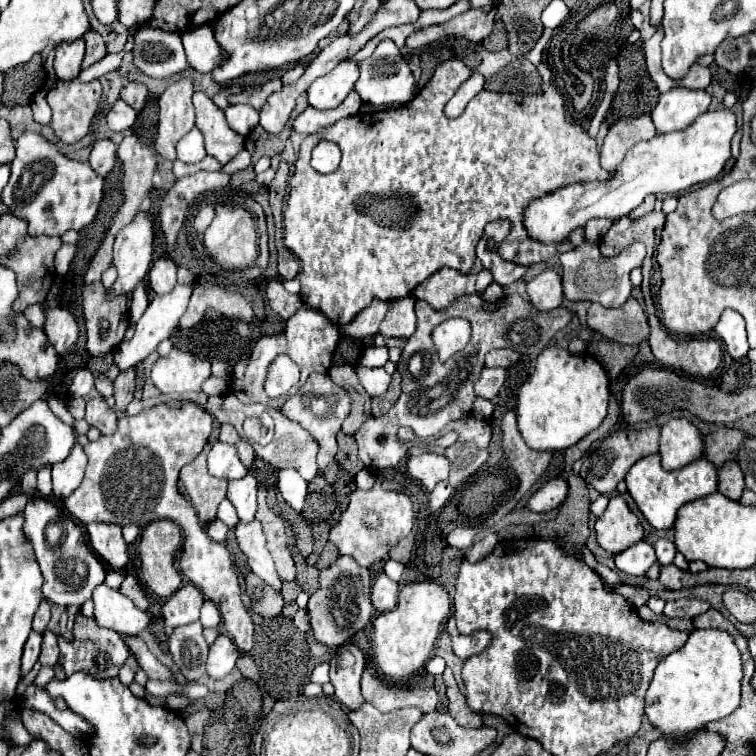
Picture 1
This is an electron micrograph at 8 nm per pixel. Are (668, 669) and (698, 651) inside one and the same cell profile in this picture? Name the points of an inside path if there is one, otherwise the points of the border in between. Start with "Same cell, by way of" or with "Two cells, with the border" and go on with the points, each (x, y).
Same cell, by way of (683, 661)

